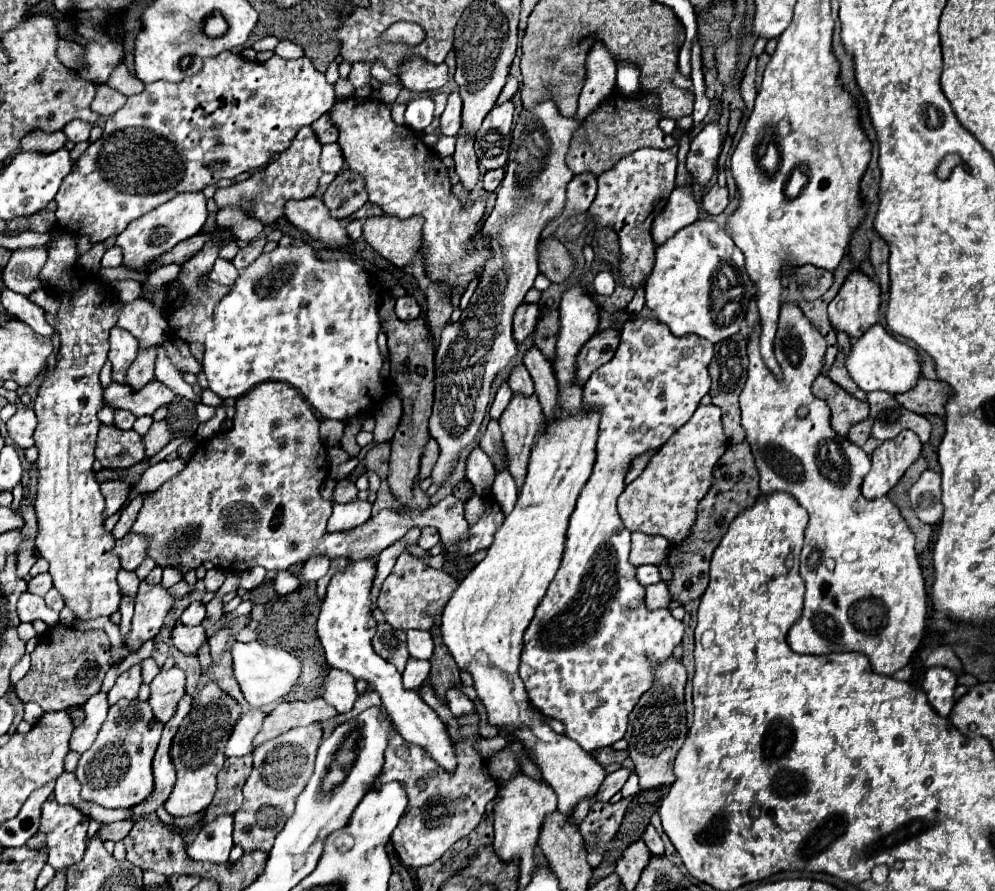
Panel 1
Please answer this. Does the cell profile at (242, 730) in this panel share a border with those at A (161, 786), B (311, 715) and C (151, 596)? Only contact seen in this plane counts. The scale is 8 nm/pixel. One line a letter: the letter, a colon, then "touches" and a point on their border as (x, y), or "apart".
A: apart
B: touches (258, 731)
C: apart

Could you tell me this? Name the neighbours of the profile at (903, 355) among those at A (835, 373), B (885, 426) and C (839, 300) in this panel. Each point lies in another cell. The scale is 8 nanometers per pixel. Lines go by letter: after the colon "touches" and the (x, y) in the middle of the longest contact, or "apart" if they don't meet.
A: touches (851, 376)
B: touches (881, 390)
C: touches (864, 331)

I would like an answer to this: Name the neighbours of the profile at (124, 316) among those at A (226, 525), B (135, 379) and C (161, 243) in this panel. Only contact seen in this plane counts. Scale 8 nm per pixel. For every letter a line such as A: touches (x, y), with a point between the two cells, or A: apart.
A: apart
B: touches (149, 346)
C: apart

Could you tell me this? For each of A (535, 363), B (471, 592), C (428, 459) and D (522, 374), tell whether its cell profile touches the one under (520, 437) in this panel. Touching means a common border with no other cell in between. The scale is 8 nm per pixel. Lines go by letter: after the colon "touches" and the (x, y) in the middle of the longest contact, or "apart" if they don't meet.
A: touches (540, 406)
B: touches (531, 454)
C: apart
D: touches (524, 395)

